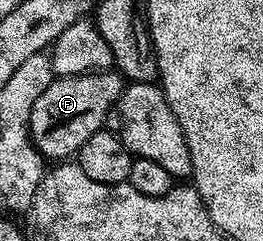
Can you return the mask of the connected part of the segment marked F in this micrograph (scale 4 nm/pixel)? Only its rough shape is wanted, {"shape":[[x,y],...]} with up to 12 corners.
{"shape":[[56,76],[31,109],[47,160],[78,155],[108,125],[125,79]]}

